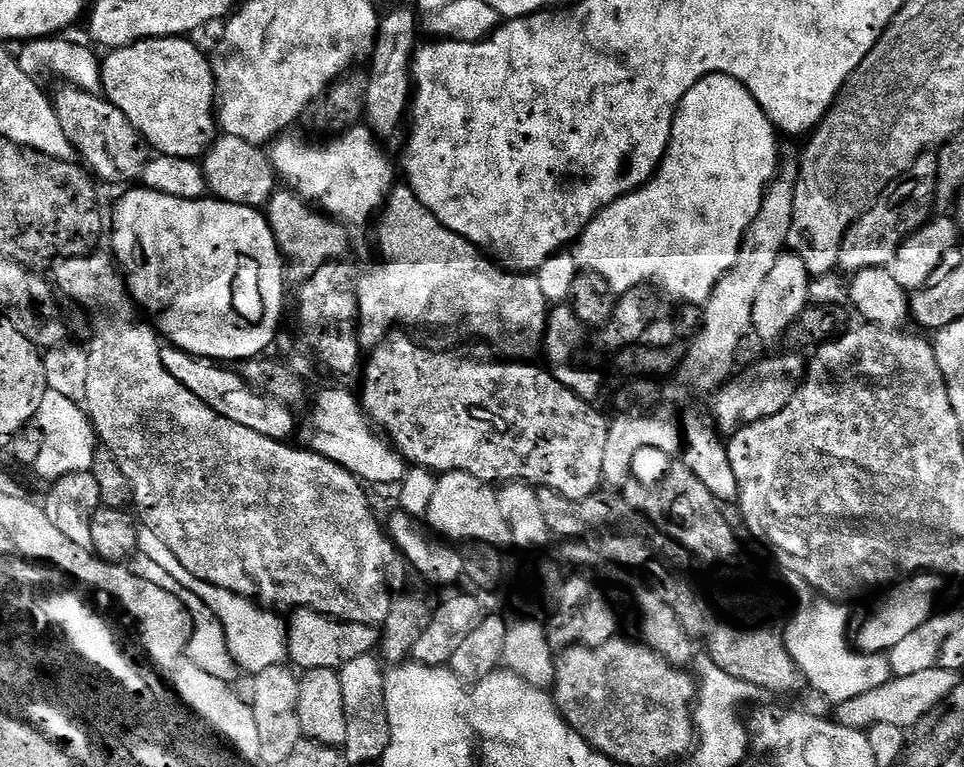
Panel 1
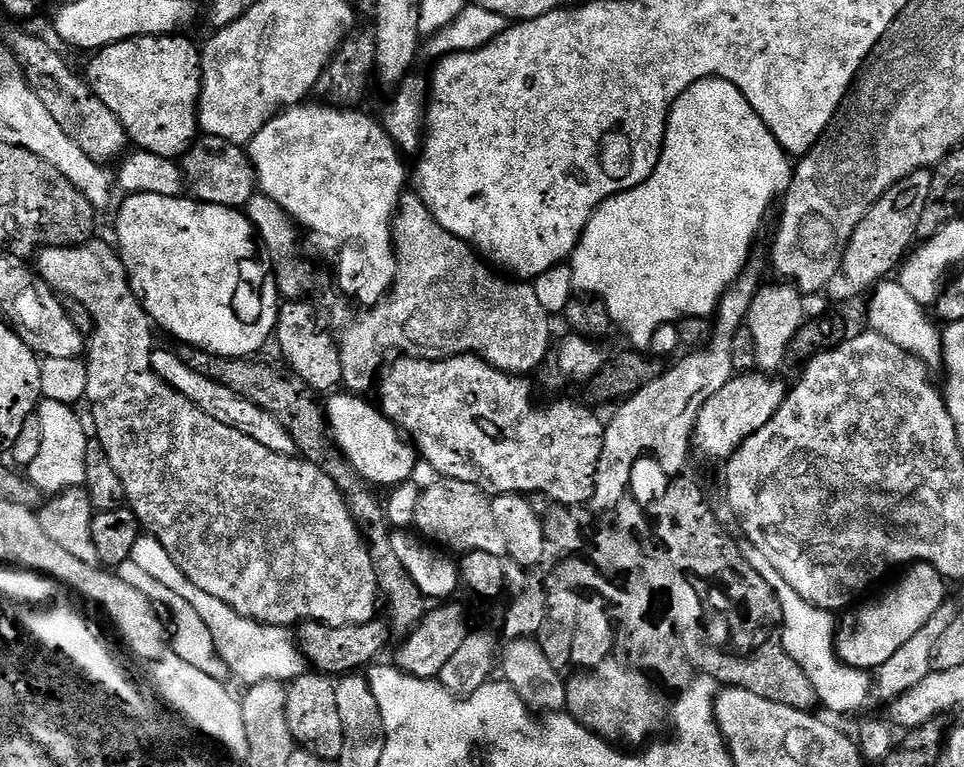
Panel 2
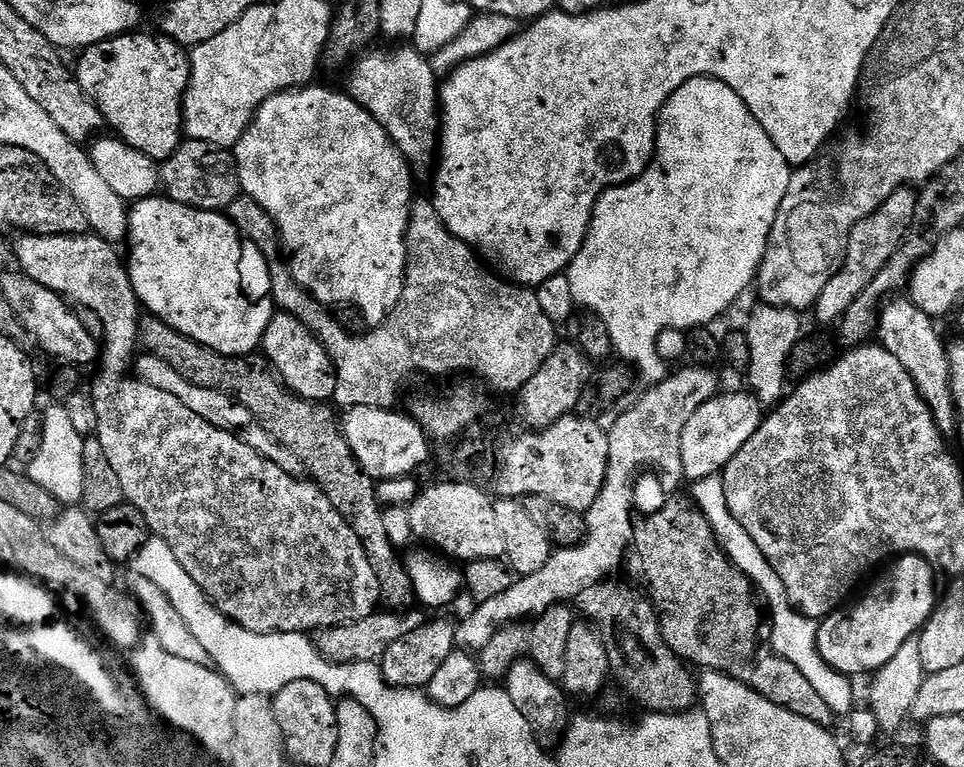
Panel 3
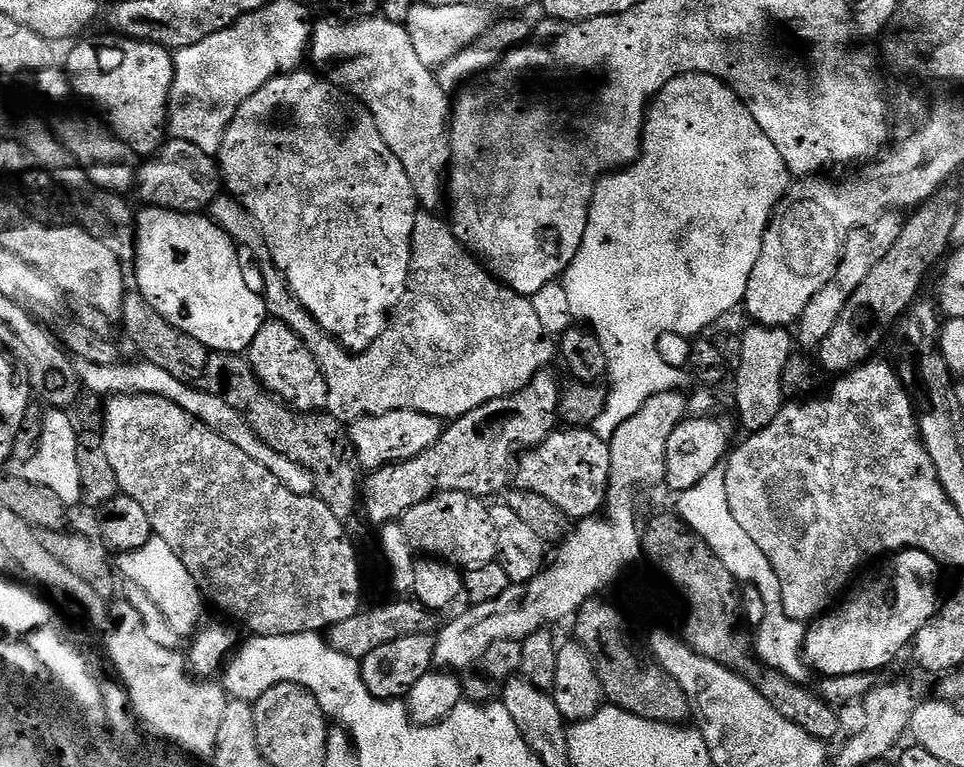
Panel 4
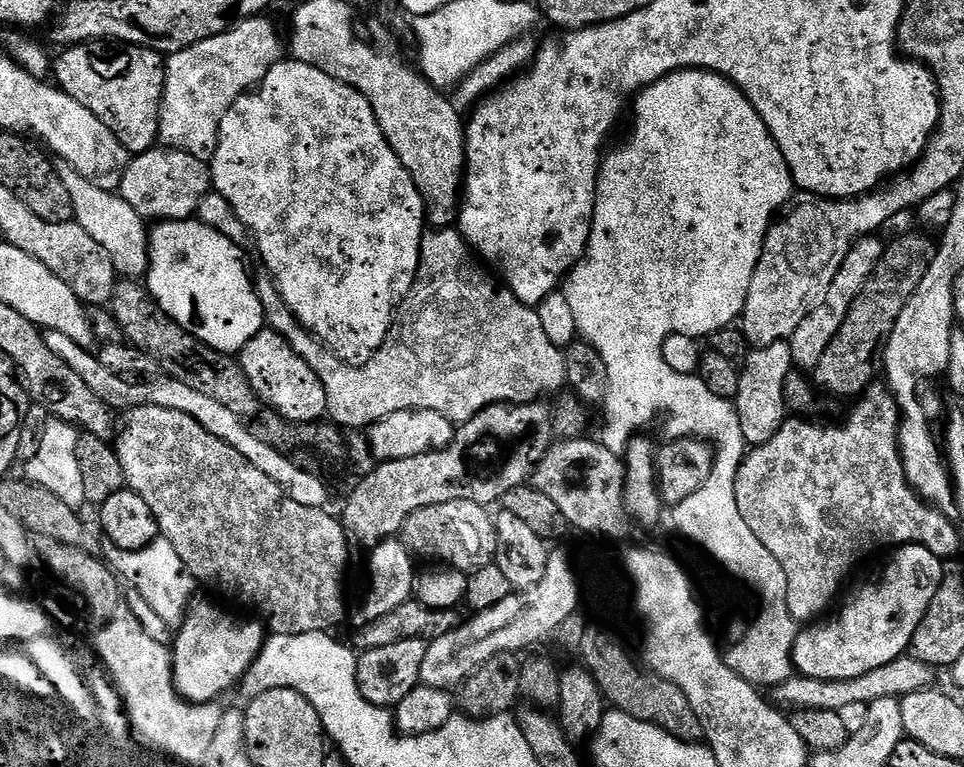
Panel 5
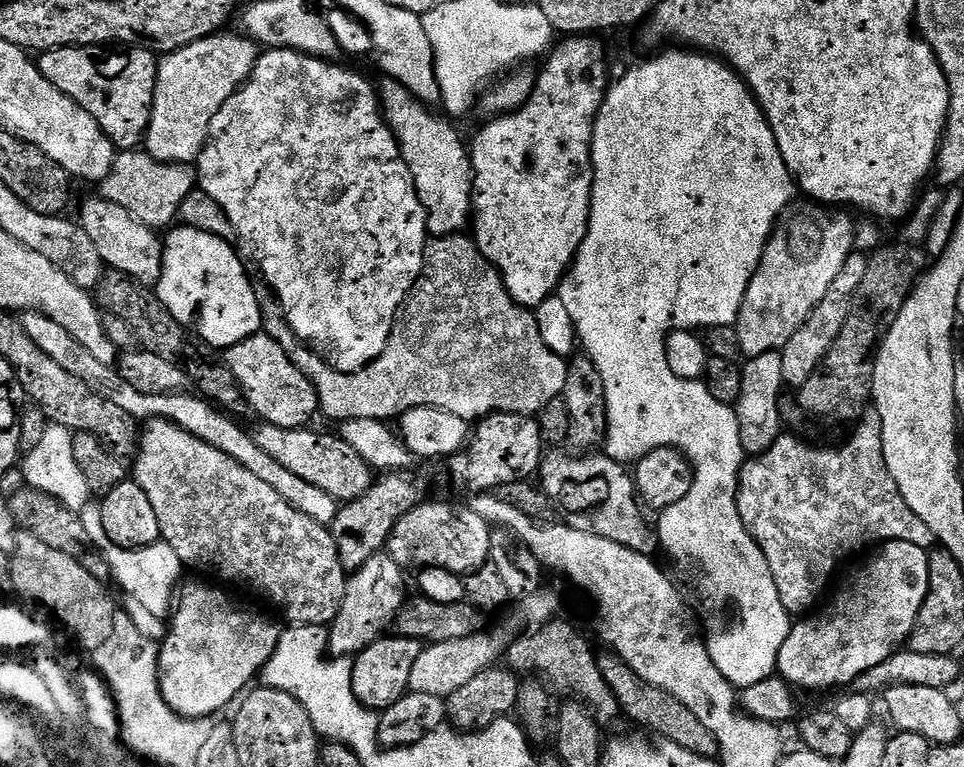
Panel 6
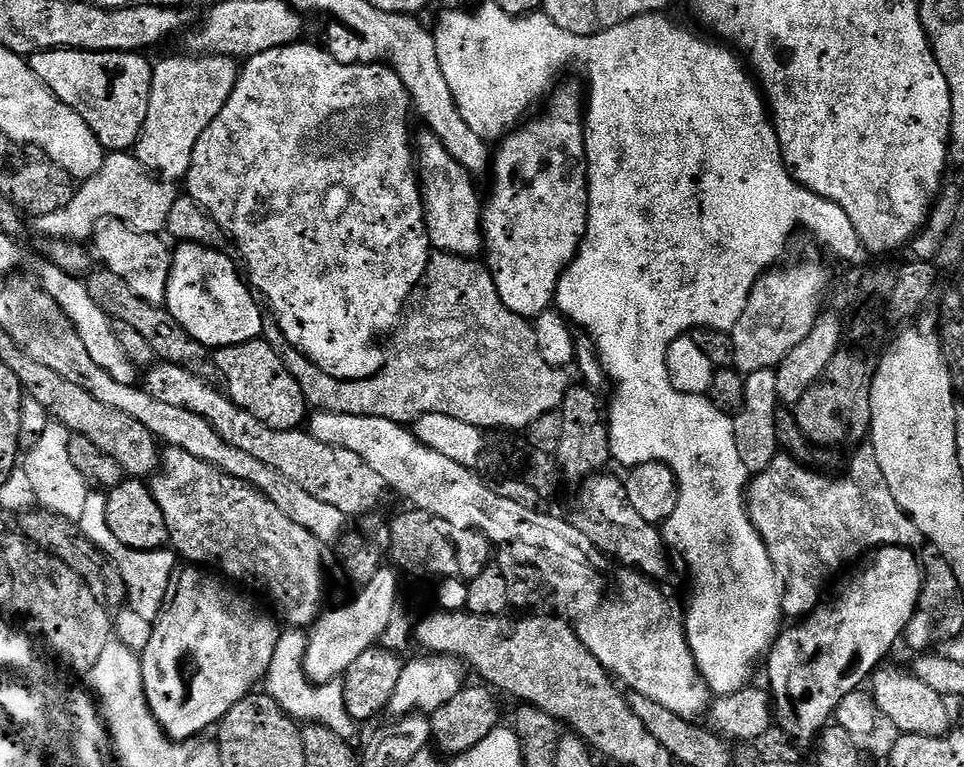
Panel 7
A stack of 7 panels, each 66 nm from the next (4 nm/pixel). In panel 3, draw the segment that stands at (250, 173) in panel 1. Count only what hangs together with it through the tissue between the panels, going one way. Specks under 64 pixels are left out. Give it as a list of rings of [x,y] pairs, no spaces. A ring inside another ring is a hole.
[[[185,139],[176,153],[163,161],[160,178],[168,199],[211,212],[226,210],[230,202],[241,195],[233,157],[225,149],[215,148],[213,144],[201,140]]]

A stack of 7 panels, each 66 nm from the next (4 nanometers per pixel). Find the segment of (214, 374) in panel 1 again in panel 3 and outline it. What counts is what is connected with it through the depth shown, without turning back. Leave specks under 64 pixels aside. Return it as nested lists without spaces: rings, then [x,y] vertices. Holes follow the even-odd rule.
[[[137,355],[134,361],[134,372],[139,379],[144,380],[147,384],[158,390],[166,390],[166,394],[174,394],[174,398],[178,398],[178,402],[182,402],[184,406],[190,406],[190,410],[194,410],[194,414],[198,414],[200,418],[206,418],[206,422],[210,422],[227,432],[242,434],[243,439],[247,440],[250,447],[261,452],[266,458],[270,458],[278,466],[282,466],[282,470],[293,474],[301,471],[302,465],[300,459],[294,454],[294,450],[281,444],[271,432],[260,430],[256,436],[255,430],[252,429],[254,426],[257,427],[256,417],[252,416],[250,410],[246,410],[246,406],[242,406],[234,398],[230,398],[218,390],[210,390],[206,386],[196,386],[194,382],[186,382],[186,378],[182,378],[182,374],[178,374],[178,370],[174,370],[174,366],[170,366],[169,363],[157,356]]]

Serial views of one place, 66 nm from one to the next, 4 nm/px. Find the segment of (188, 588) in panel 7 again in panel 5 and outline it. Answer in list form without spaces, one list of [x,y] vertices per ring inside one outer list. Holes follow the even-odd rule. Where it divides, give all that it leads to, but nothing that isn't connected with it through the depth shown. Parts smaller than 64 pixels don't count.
[[[196,598],[189,603],[175,633],[176,645],[173,643],[170,648],[172,682],[185,700],[193,704],[211,704],[219,701],[223,692],[230,691],[235,684],[237,687],[243,681],[248,667],[264,649],[266,639],[265,625],[253,620],[239,620],[208,600]]]

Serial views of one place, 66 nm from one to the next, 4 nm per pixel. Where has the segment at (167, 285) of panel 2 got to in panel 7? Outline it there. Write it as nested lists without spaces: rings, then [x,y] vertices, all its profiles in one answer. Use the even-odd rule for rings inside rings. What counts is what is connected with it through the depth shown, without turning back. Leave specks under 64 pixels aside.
[[[181,243],[177,248],[180,249],[172,252],[170,278],[166,290],[166,307],[168,313],[184,327],[186,334],[190,334],[195,340],[202,342],[209,350],[261,339],[265,313],[260,312],[259,306],[256,305],[257,297],[254,295],[253,289],[246,283],[237,261],[235,259],[232,261],[220,248],[207,248],[201,244],[185,243]]]

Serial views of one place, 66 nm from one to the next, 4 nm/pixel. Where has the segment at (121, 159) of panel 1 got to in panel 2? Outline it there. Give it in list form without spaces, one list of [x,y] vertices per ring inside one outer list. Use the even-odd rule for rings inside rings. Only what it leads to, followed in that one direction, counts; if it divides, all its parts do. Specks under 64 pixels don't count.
[[[16,32],[10,39],[10,47],[34,94],[42,98],[42,106],[46,106],[54,122],[58,122],[58,126],[62,126],[62,130],[66,130],[66,134],[70,134],[70,138],[74,138],[74,142],[78,142],[79,148],[92,160],[108,166],[111,160],[119,161],[129,151],[126,130],[122,122],[114,118],[110,106],[94,94],[83,75],[72,73],[71,66],[54,49],[48,48],[46,41],[35,40],[28,32]]]

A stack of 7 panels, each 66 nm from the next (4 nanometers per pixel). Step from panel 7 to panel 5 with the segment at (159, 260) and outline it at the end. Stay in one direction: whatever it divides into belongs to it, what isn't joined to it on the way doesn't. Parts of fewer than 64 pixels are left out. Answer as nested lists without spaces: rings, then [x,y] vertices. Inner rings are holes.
[[[60,162],[56,164],[56,172],[70,190],[70,202],[74,223],[82,226],[106,254],[110,254],[110,262],[114,262],[117,273],[124,278],[144,278],[148,275],[148,233],[149,225],[144,217],[130,206],[118,194],[103,192],[98,186],[86,182],[78,170],[71,168],[69,164]]]

